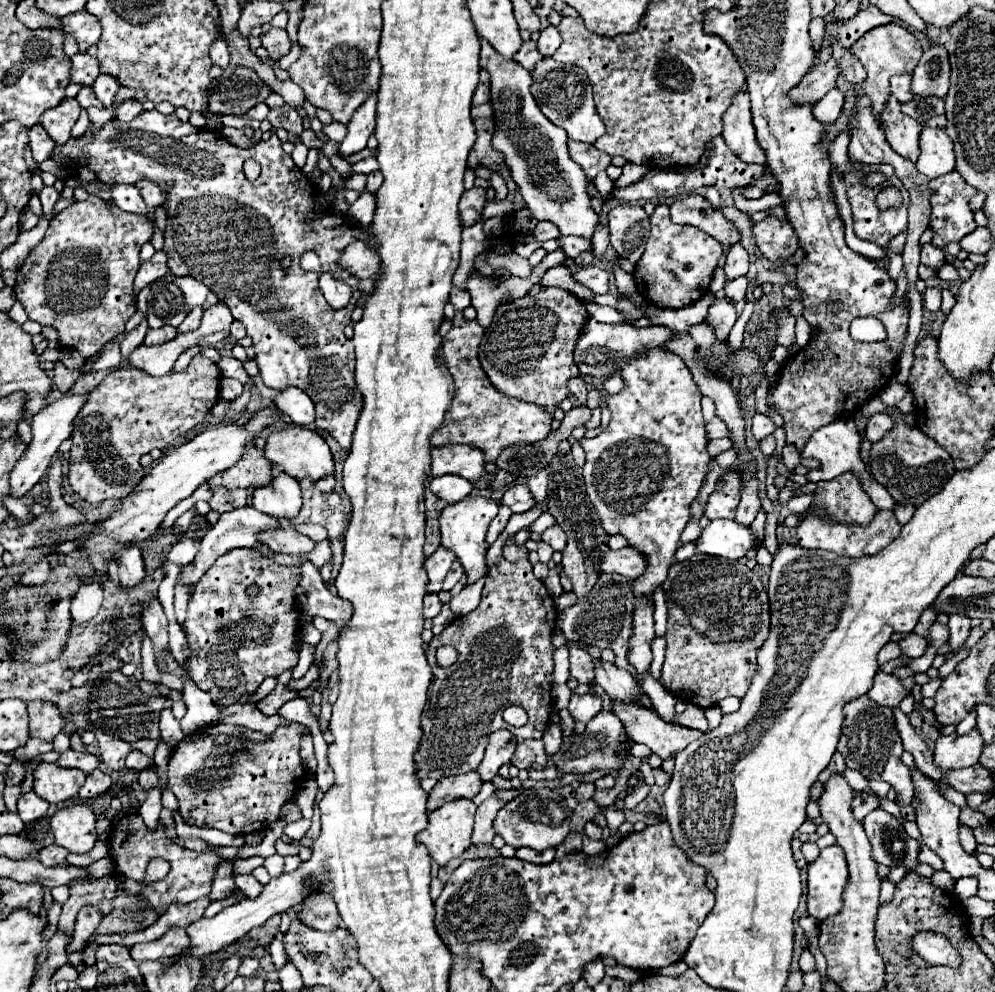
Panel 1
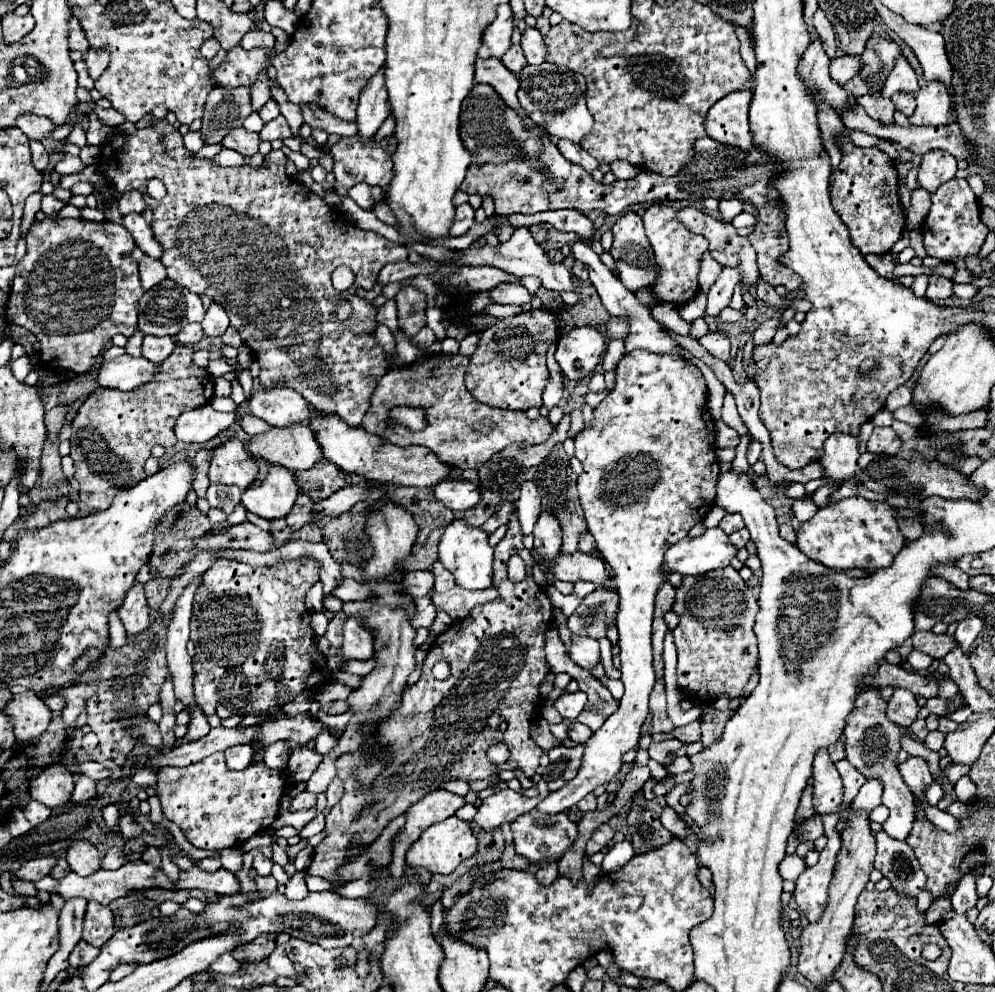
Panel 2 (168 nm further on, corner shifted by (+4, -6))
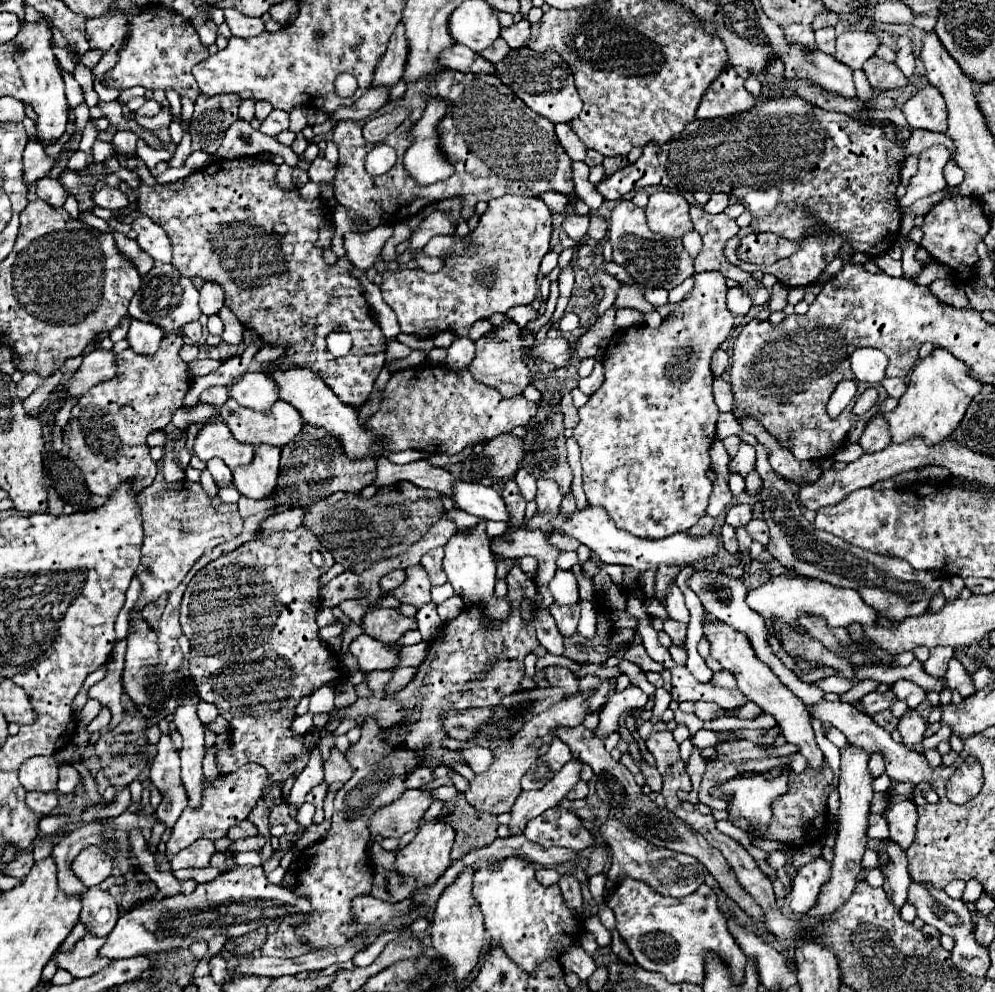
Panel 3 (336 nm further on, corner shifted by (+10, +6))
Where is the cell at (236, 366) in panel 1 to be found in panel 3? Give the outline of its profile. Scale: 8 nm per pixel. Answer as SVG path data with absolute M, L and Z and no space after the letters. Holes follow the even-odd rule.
M211 386L199 398L201 398L201 402L209 402L209 404L221 406L229 398L229 388L227 386Z

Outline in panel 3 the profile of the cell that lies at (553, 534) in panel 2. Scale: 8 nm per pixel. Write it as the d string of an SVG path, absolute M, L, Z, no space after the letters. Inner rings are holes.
M537 480L537 512L549 512L549 514L557 514L559 512L559 504L561 504L563 496L559 492L559 486L553 480Z

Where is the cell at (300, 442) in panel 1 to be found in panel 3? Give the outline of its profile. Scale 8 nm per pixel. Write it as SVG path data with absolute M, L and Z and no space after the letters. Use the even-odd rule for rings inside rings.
M229 398L223 406L221 406L221 418L225 424L229 424L229 430L231 434L239 440L239 442L245 442L245 444L251 444L251 446L259 446L259 444L271 444L271 446L285 446L289 442L293 442L293 438L301 432L303 428L303 420L301 420L301 414L289 404L289 402L283 402L279 400L271 412L267 414L261 414L261 412L253 412L249 408L243 408L239 406L237 402L233 402L233 398Z

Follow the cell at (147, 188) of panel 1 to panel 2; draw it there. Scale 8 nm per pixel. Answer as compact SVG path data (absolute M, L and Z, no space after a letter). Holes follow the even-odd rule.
M131 190L131 192L125 192L123 198L119 200L119 212L121 216L127 216L131 212L137 212L141 214L145 210L145 202L143 202L143 196L137 192L137 190Z

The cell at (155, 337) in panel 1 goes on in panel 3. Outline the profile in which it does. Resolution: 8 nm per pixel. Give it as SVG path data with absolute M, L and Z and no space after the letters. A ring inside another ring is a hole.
M131 320L127 340L137 354L153 354L157 352L157 346L161 346L163 336L165 332L159 326L141 320Z

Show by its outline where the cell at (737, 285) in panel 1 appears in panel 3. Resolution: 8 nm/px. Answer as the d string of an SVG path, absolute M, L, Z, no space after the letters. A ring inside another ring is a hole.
M729 288L727 290L727 308L731 312L745 316L749 312L751 304L753 304L753 300L745 290L741 290L741 288Z

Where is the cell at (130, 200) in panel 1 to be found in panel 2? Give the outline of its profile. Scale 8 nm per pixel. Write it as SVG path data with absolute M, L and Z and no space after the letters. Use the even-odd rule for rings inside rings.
M127 214L123 217L122 224L129 232L131 236L135 238L135 244L151 258L161 258L163 254L163 248L161 244L155 240L153 236L153 230L151 226L145 222L145 218L141 214Z

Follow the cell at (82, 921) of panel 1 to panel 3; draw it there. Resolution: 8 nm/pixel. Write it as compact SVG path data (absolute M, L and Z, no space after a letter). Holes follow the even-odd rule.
M93 886L83 894L81 904L83 908L79 920L85 924L87 932L107 936L119 918L119 906L115 898L109 892L103 892L99 886Z

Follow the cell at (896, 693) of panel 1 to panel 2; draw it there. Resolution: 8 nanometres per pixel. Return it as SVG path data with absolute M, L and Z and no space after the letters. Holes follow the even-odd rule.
M895 688L895 694L889 702L887 708L887 718L903 728L911 726L919 714L919 704L915 700L915 694L911 690L903 690L903 688Z

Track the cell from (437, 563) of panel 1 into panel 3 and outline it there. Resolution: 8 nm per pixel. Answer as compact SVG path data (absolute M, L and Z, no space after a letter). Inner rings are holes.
M393 570L393 572L389 572L389 574L385 574L383 578L381 578L381 582L379 582L379 586L381 586L381 590L385 592L385 590L395 590L399 584L403 584L405 582L405 570Z

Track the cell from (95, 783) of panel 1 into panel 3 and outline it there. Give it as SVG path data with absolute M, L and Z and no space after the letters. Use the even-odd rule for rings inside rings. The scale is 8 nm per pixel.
M67 764L59 766L59 792L61 794L73 792L79 782L81 782L81 774L75 770L75 766L67 766Z

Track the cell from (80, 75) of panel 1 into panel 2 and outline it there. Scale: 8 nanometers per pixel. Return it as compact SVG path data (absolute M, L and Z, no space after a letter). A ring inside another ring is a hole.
M89 50L85 54L85 64L89 68L89 76L93 80L97 80L105 72L105 68L109 66L109 60L111 60L109 50Z

